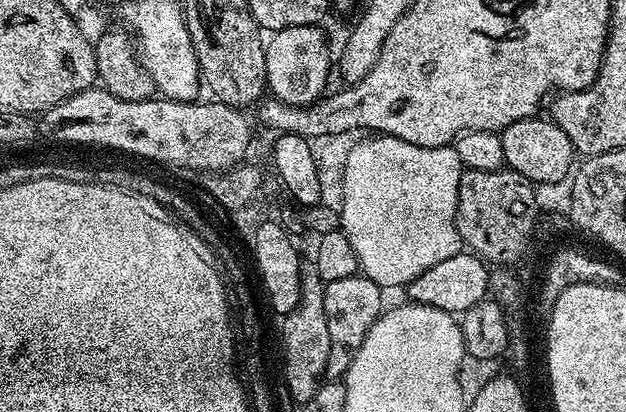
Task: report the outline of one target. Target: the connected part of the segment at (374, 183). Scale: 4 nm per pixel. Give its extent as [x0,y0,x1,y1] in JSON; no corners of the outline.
[338,134,462,289]

